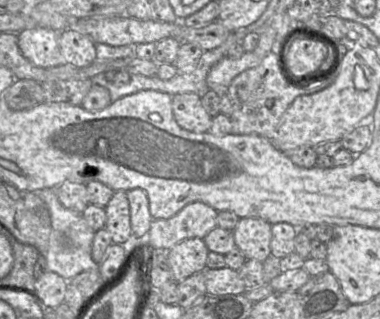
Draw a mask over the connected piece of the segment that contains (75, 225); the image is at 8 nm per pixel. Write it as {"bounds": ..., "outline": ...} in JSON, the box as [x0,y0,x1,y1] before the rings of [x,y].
{"bounds":[34,188,99,280],"outline":[[[55,188],[34,192],[46,204],[51,219],[51,234],[45,252],[42,255],[42,270],[56,273],[70,280],[84,271],[99,270],[99,264],[92,257],[92,244],[95,232],[81,213],[64,207],[58,200]]]}

